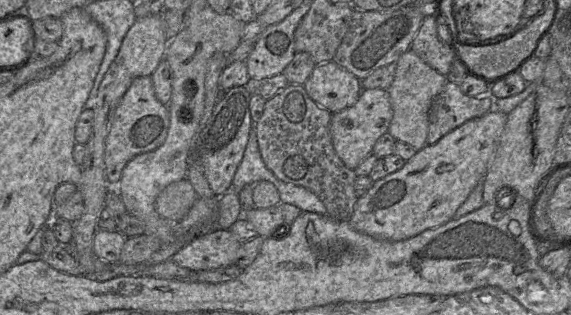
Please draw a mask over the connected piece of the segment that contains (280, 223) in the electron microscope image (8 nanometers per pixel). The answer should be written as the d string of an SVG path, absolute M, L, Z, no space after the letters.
M280 202L269 208L242 211L240 218L249 221L257 231L258 236L267 238L274 237L279 232L288 232L289 227L301 213L301 209L298 207Z

